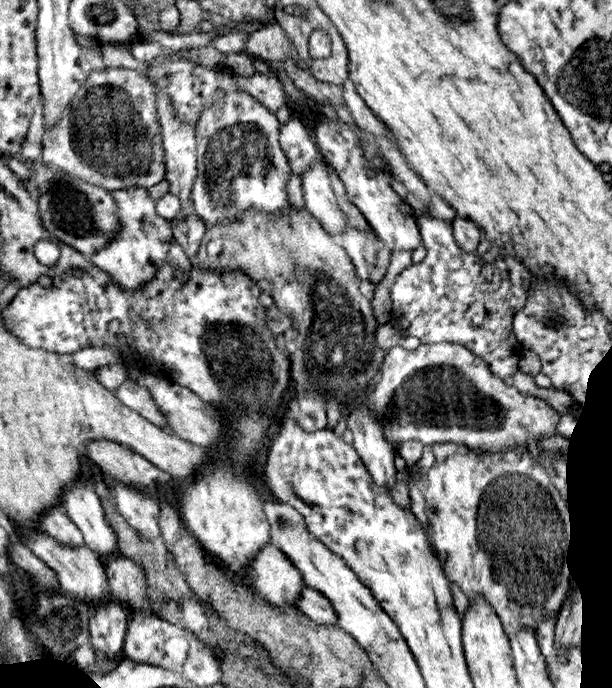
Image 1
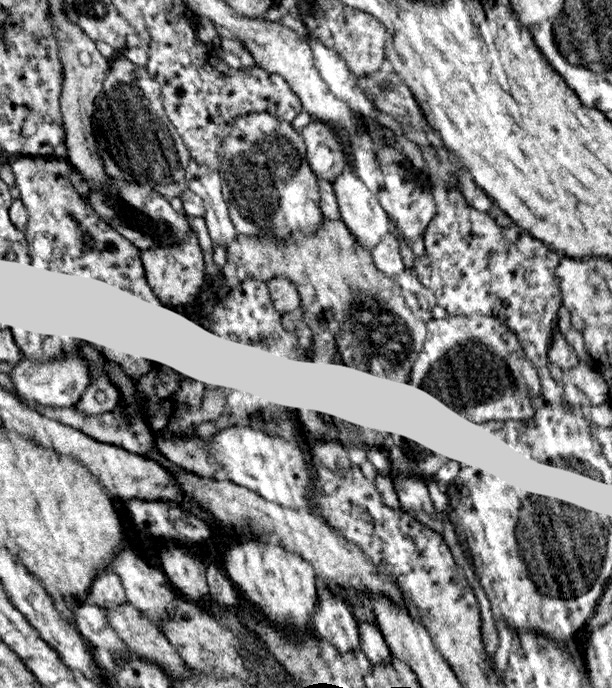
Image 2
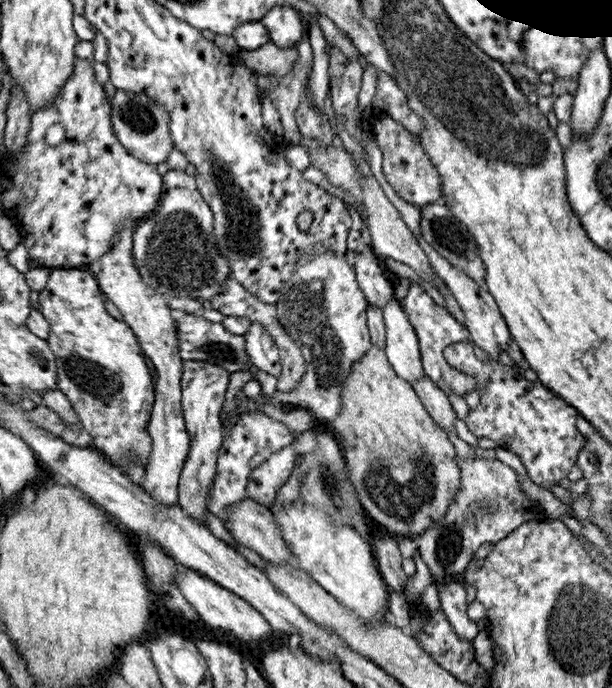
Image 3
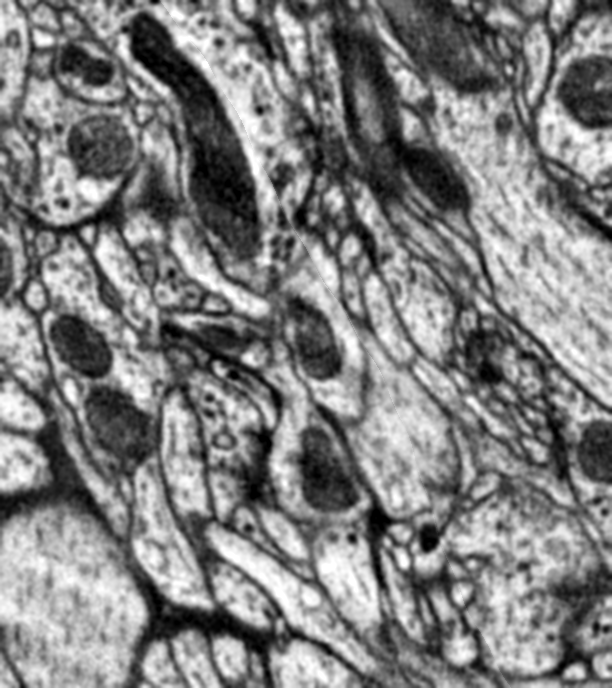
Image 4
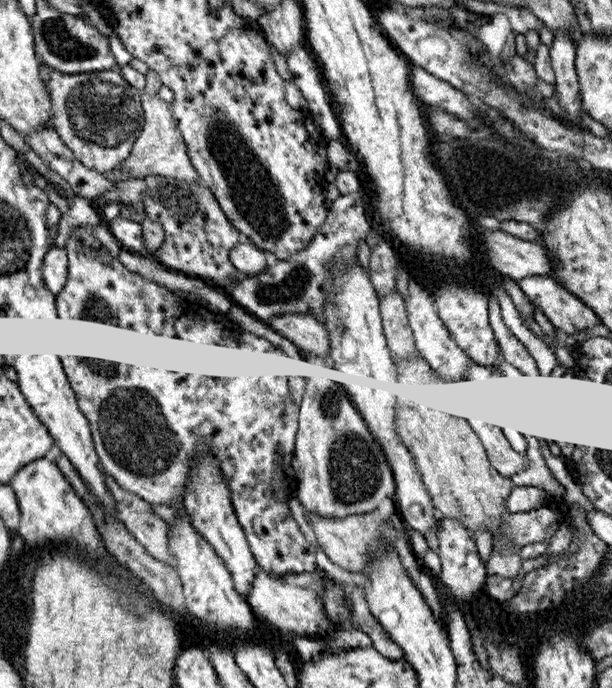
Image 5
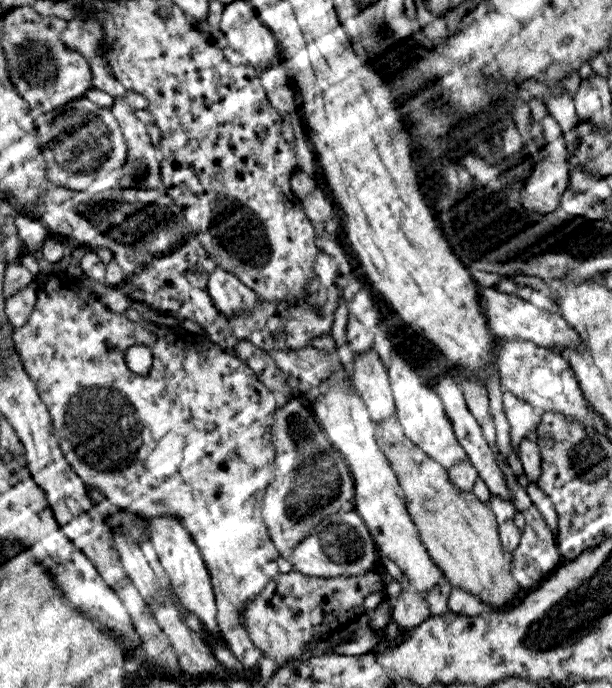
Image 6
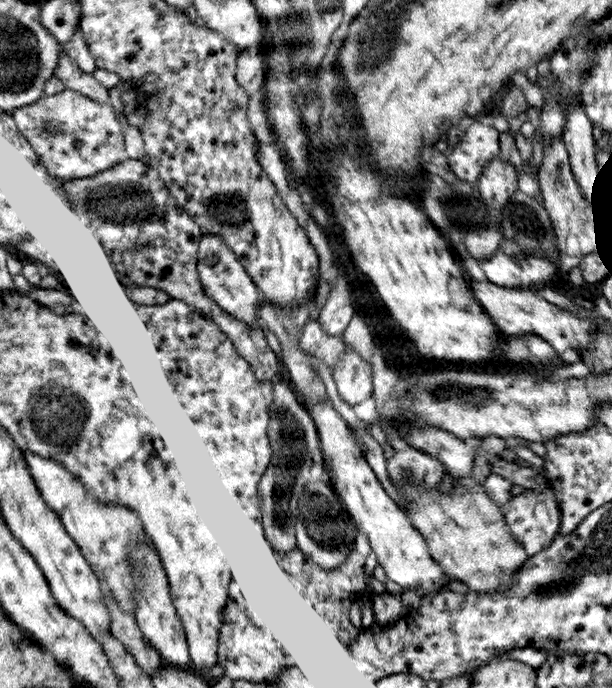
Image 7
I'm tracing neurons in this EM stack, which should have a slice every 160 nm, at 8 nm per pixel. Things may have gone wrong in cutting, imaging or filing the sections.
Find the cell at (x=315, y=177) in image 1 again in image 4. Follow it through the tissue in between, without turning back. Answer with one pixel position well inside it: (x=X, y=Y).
(x=388, y=328)

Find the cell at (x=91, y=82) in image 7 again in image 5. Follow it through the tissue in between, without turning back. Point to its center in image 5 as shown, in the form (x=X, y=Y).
(x=162, y=149)

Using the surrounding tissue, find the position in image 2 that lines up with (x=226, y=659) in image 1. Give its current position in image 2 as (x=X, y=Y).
(x=290, y=686)

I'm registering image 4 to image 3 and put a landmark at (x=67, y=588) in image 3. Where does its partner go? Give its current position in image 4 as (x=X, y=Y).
(x=72, y=571)

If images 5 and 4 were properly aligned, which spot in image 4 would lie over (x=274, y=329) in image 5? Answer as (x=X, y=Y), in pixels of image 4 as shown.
(x=247, y=371)

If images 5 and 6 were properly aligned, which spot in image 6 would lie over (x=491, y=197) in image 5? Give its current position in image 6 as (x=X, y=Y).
(x=471, y=237)

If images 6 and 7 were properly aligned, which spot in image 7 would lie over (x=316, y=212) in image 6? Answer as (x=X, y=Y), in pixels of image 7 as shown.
(x=297, y=173)

